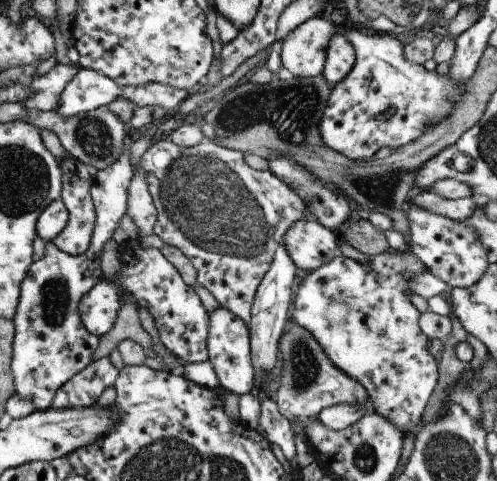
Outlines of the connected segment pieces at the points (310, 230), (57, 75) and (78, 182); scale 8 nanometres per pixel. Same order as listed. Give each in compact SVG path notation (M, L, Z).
M313 218L292 224L283 240L290 258L302 270L317 270L340 254L339 233L330 231Z
M57 62L52 70L34 76L30 90L32 94L28 100L22 100L28 110L54 111L60 100L60 92L66 88L66 84L78 74L81 67L78 63Z
M68 155L60 163L62 172L62 191L60 194L60 200L66 206L68 210L68 223L64 226L64 230L52 240L54 246L58 250L70 255L78 256L84 254L88 248L90 248L90 242L94 230L94 222L96 219L94 204L92 204L92 198L90 194L90 188L92 188L92 176L88 172L88 166L76 160L72 156Z

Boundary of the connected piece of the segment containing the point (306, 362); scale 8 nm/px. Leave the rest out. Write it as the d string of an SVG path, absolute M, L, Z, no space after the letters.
M295 321L289 323L287 331L282 334L281 344L278 344L279 352L283 357L283 365L276 392L276 404L279 413L290 420L317 416L320 410L330 406L364 404L368 400L369 395L364 386L357 382L356 378L351 378L340 368L336 368L316 338Z

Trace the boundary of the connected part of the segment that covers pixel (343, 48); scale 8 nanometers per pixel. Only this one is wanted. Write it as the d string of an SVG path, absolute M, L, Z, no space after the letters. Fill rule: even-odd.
M334 34L330 40L328 54L323 69L323 78L335 86L352 71L357 60L352 44L342 34Z

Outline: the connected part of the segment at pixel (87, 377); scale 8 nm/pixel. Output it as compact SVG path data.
M96 358L84 370L74 374L68 382L54 394L52 410L83 409L96 405L102 393L114 385L119 370L110 358Z

